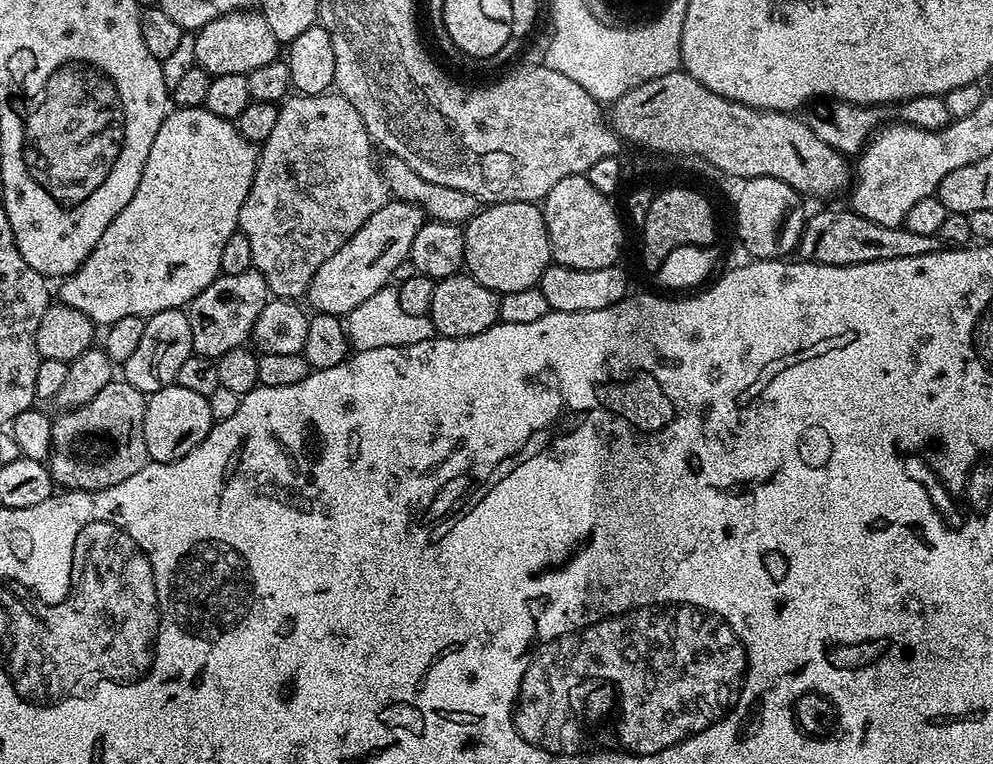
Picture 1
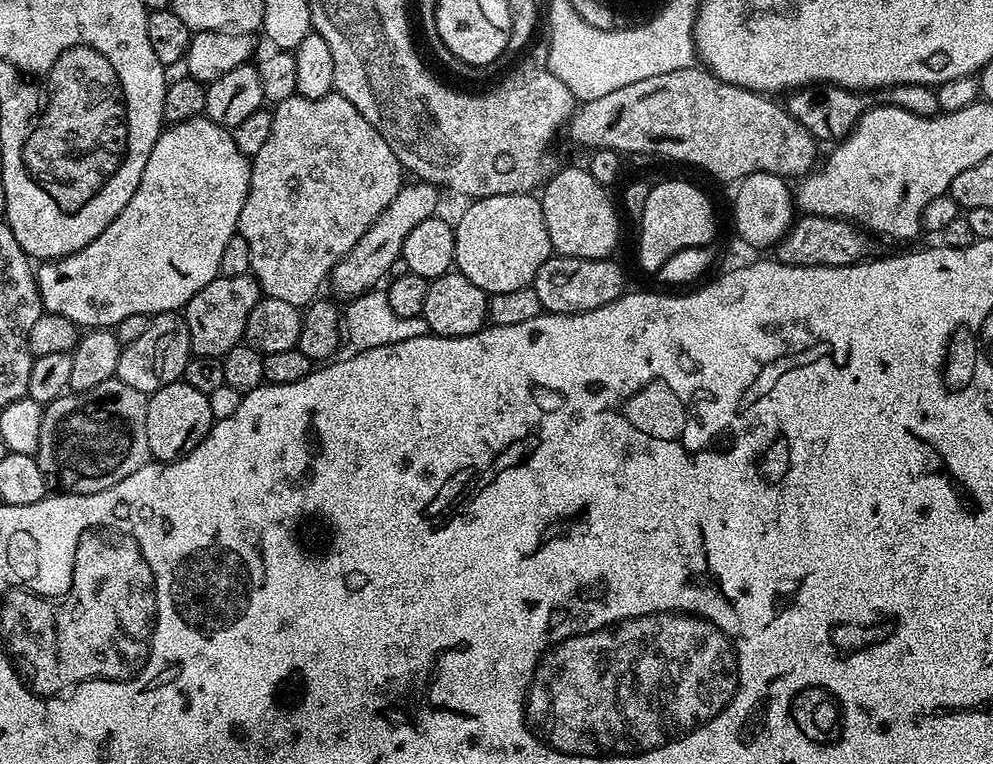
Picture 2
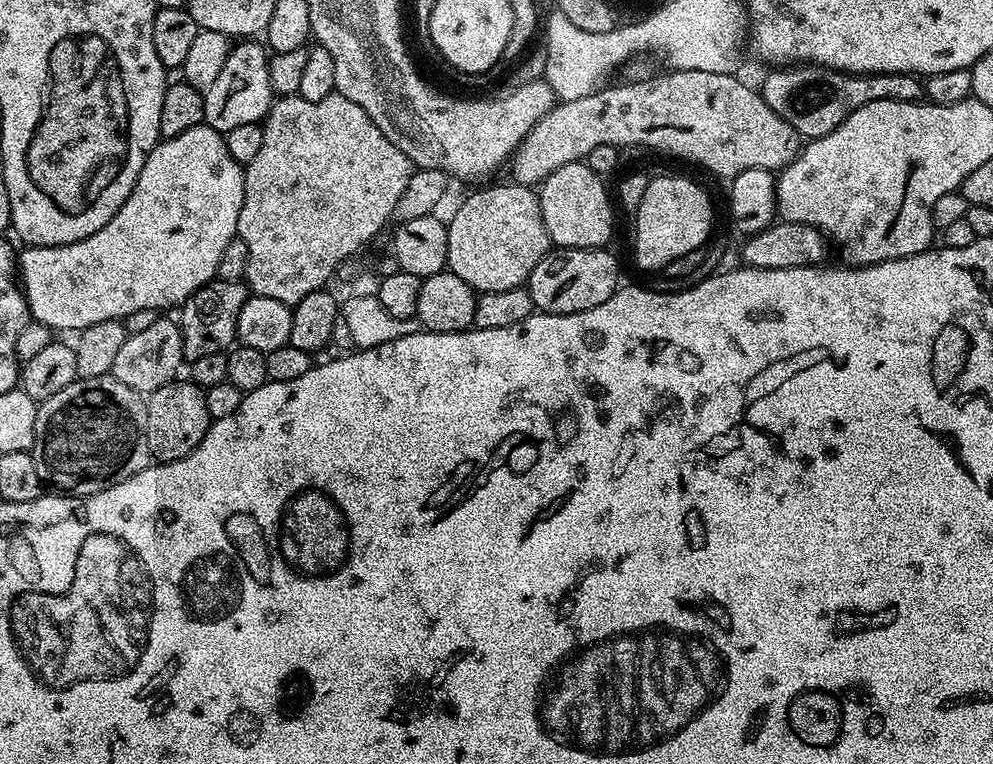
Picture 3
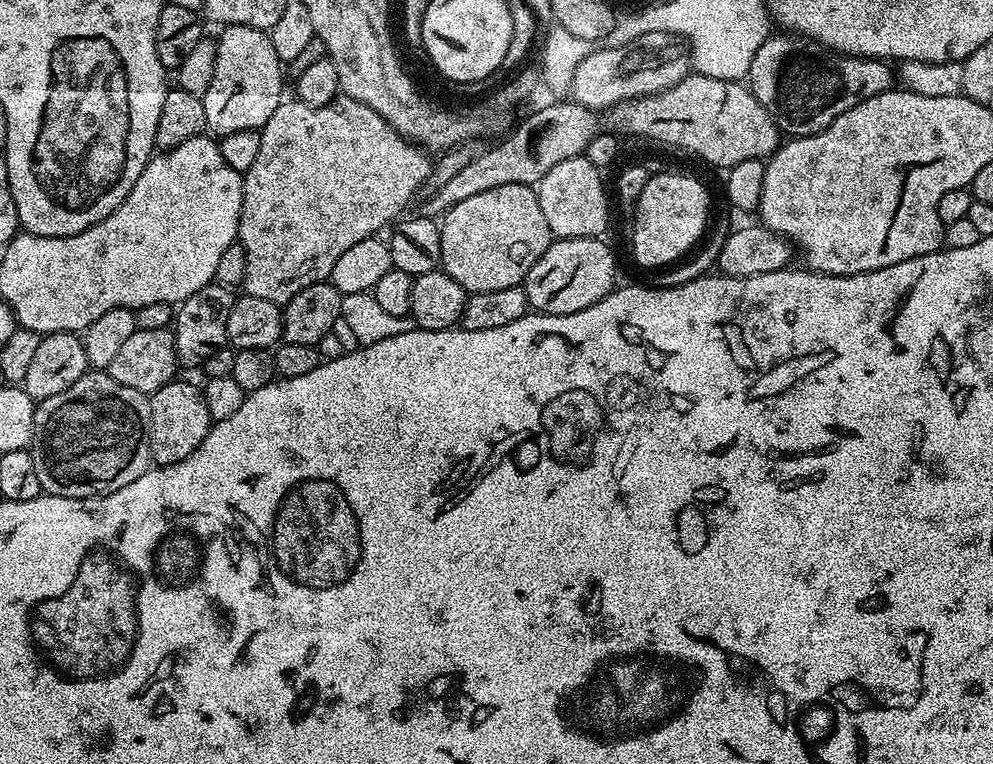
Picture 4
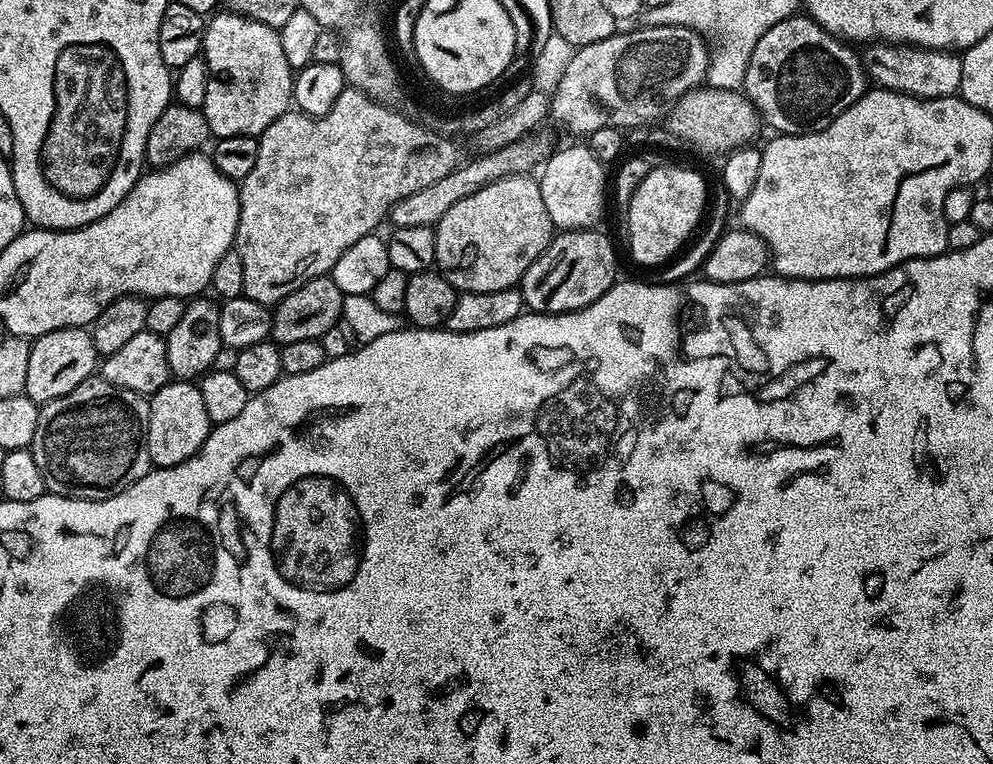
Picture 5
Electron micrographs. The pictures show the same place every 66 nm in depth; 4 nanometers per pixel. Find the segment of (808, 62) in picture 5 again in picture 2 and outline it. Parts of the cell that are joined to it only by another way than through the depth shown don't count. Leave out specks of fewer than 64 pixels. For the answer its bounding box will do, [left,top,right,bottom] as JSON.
[786,84,940,142]

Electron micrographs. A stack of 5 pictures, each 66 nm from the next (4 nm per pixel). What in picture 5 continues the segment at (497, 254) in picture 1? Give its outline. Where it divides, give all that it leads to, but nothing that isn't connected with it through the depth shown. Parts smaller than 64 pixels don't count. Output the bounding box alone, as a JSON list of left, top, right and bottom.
[434,174,554,292]

